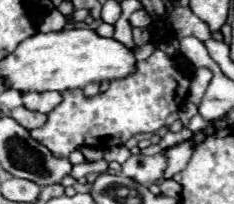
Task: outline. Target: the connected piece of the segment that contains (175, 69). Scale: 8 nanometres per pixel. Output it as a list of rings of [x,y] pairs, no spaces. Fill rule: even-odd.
[[[154,50],[148,60],[136,64],[136,72],[132,76],[112,80],[110,88],[96,96],[84,96],[80,88],[66,90],[62,94],[62,102],[48,114],[44,126],[30,130],[34,140],[40,140],[46,148],[52,150],[54,156],[68,158],[70,152],[82,146],[96,146],[100,150],[110,146],[126,144],[136,134],[152,134],[158,132],[168,114],[180,110],[190,90],[190,76],[180,68],[178,56],[170,58],[164,50]]]

